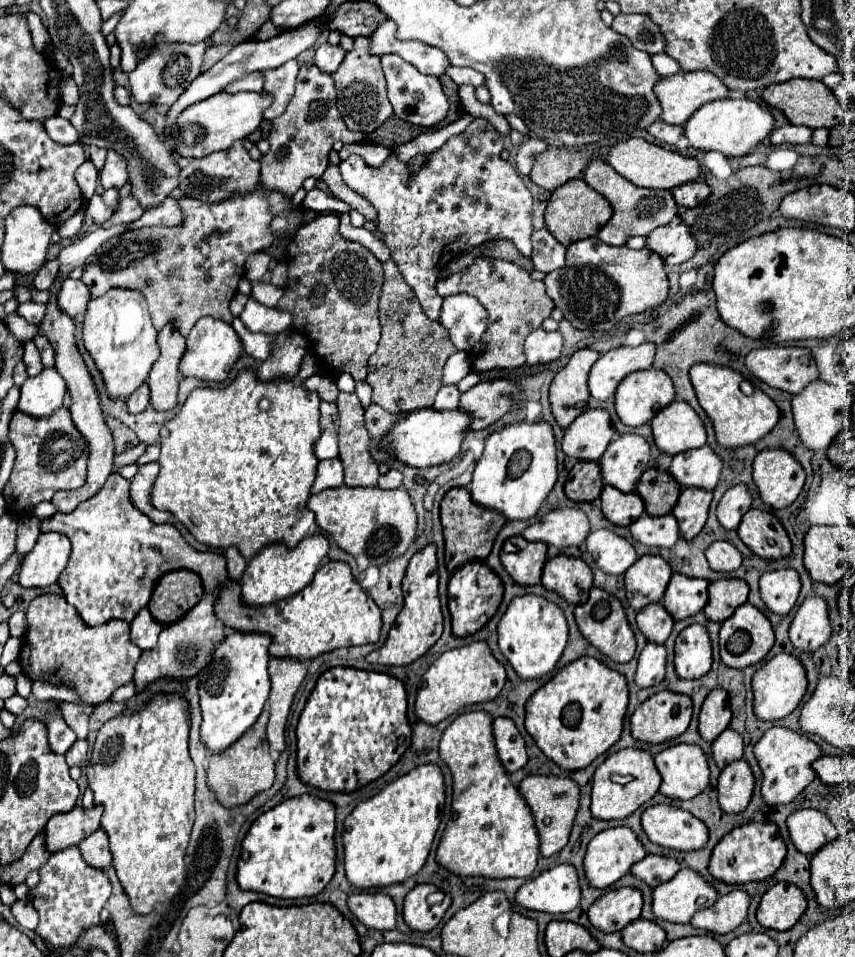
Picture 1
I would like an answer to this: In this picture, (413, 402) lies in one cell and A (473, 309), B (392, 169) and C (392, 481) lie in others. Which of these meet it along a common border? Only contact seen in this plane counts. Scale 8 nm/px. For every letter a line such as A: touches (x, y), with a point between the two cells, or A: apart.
A: touches (448, 335)
B: touches (413, 291)
C: apart

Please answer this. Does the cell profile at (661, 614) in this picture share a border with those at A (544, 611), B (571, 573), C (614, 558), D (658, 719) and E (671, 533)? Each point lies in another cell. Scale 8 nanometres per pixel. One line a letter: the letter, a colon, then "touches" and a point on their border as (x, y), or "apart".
A: apart
B: apart
C: apart
D: apart
E: apart

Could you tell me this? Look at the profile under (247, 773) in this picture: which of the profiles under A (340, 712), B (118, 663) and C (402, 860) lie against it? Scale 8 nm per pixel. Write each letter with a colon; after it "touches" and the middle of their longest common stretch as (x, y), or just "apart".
A: apart
B: apart
C: apart

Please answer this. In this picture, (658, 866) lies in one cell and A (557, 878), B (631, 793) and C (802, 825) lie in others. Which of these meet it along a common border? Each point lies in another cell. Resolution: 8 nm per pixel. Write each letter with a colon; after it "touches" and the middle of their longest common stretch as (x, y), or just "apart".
A: apart
B: apart
C: apart

